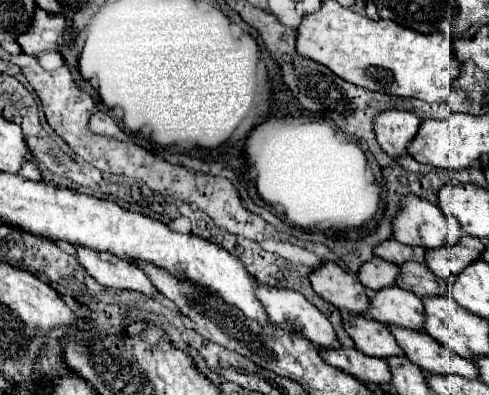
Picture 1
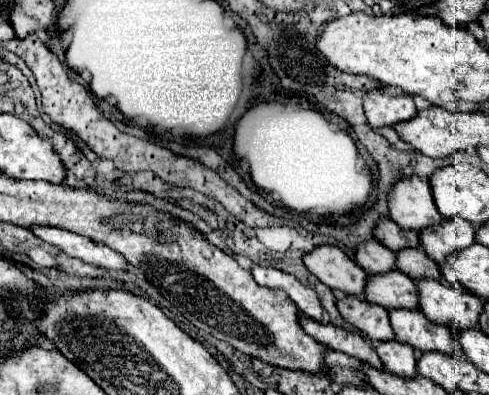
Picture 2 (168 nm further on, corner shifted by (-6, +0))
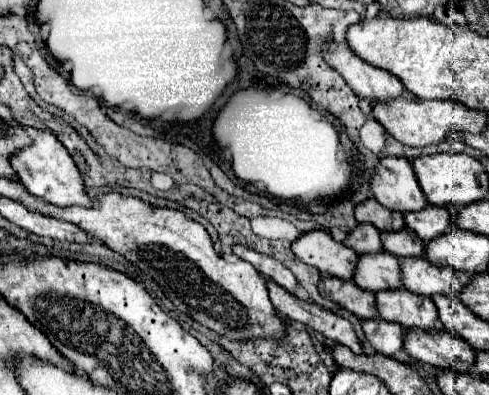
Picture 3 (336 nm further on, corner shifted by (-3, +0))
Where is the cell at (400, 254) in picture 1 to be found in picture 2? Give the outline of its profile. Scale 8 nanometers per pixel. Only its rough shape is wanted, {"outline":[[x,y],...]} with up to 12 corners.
{"outline":[[384,218],[374,226],[374,238],[390,250],[418,246],[418,232]]}

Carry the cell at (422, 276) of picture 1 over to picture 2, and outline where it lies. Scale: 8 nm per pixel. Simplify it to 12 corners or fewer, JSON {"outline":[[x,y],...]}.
{"outline":[[422,248],[396,252],[396,268],[414,282],[440,278],[438,264]]}

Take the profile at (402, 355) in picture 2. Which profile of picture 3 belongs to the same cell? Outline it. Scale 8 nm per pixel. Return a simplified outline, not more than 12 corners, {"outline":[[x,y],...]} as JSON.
{"outline":[[385,320],[363,322],[375,352],[393,358],[403,350],[403,328]]}

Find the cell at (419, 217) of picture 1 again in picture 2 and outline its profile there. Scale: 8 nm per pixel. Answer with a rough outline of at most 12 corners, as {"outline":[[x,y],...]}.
{"outline":[[392,184],[390,218],[408,230],[440,224],[430,184]]}

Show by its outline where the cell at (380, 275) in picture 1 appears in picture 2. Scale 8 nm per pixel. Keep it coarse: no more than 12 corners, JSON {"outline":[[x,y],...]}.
{"outline":[[376,238],[356,246],[356,262],[368,272],[388,272],[396,254]]}

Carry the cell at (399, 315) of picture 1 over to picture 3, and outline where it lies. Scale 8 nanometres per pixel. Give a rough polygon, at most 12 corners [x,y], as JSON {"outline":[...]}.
{"outline":[[359,256],[353,282],[373,294],[401,290],[399,260]]}

